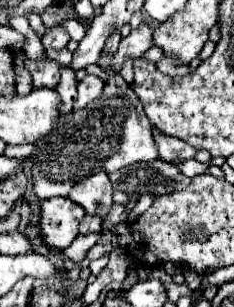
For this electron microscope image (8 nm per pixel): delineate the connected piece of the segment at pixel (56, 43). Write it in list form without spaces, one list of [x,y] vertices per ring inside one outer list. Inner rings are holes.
[[[54,27],[52,29],[52,39],[42,39],[44,47],[54,47],[54,49],[66,47],[68,41],[70,41],[70,35],[64,31],[64,27]]]

